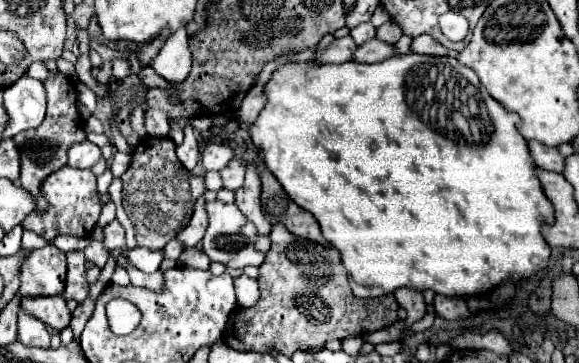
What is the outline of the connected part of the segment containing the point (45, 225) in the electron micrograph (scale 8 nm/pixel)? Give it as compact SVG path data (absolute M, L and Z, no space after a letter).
M62 167L42 183L42 193L50 201L50 209L44 215L38 215L36 211L30 213L22 223L24 229L38 233L48 243L52 243L58 235L74 235L74 237L90 237L92 235L92 229L100 219L102 207L98 205L98 199L96 199L96 195L98 195L96 177L90 169Z

